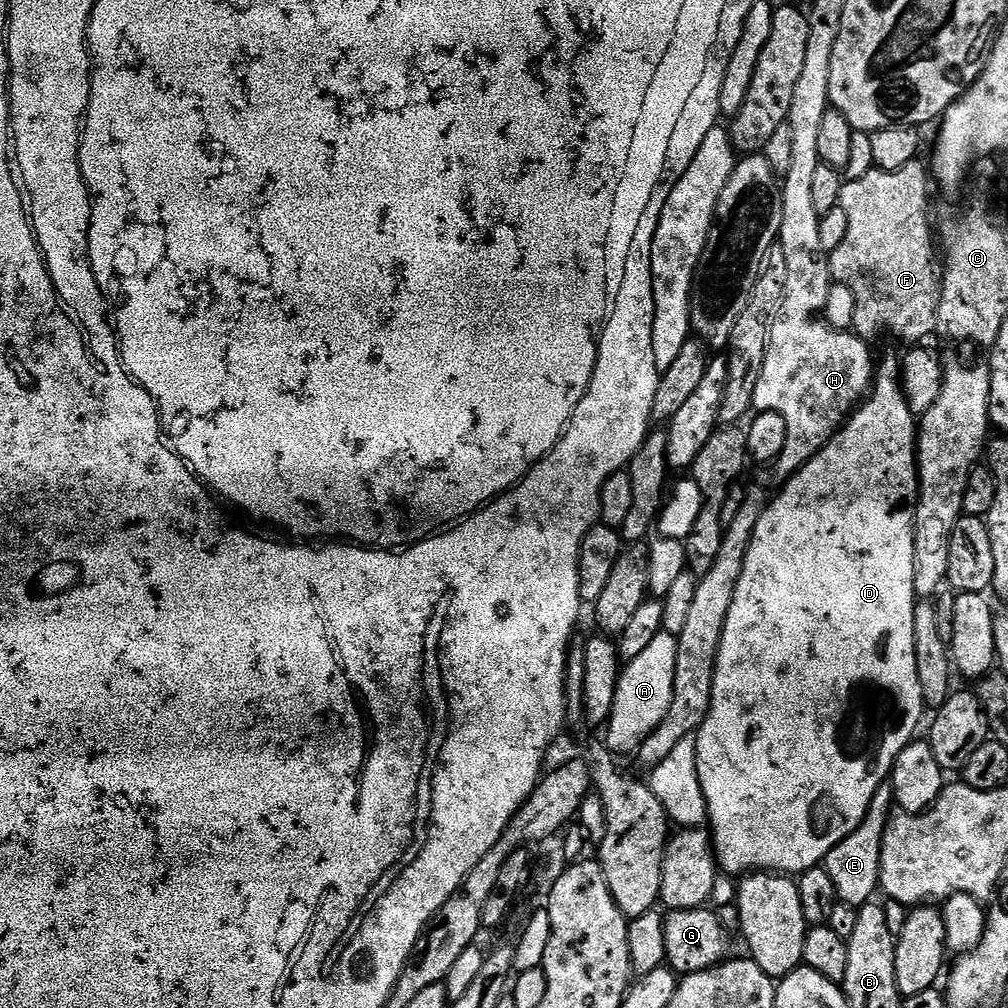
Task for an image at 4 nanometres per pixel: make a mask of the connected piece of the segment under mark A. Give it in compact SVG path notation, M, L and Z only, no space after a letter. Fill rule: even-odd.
M660 631L638 658L627 663L616 687L614 706L606 726L605 747L613 755L631 755L641 742L657 728L673 701L674 667L677 662L677 640Z

